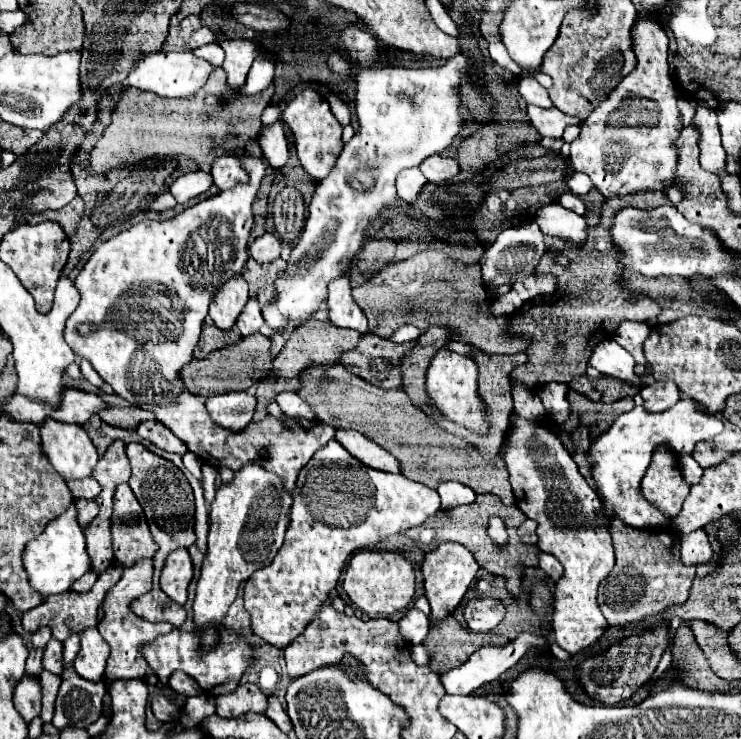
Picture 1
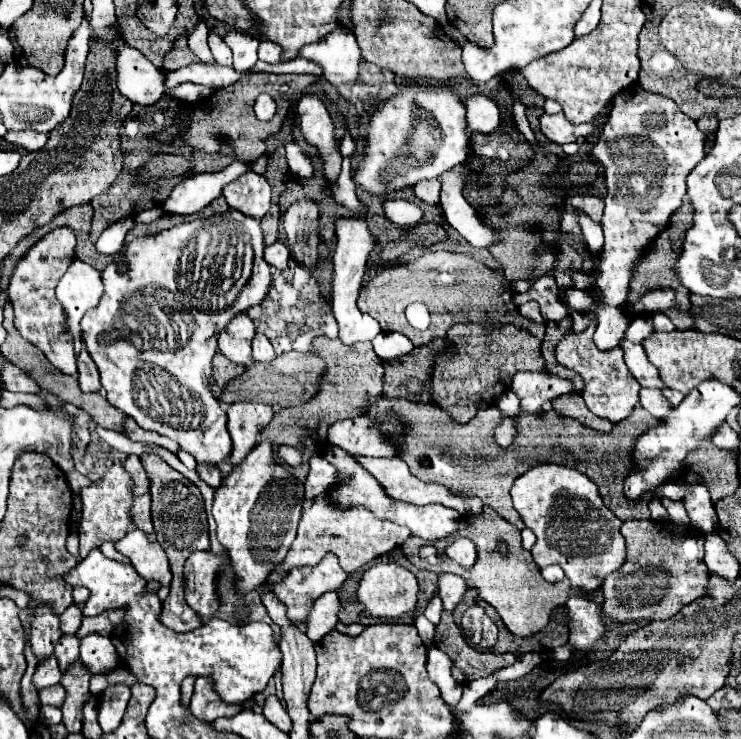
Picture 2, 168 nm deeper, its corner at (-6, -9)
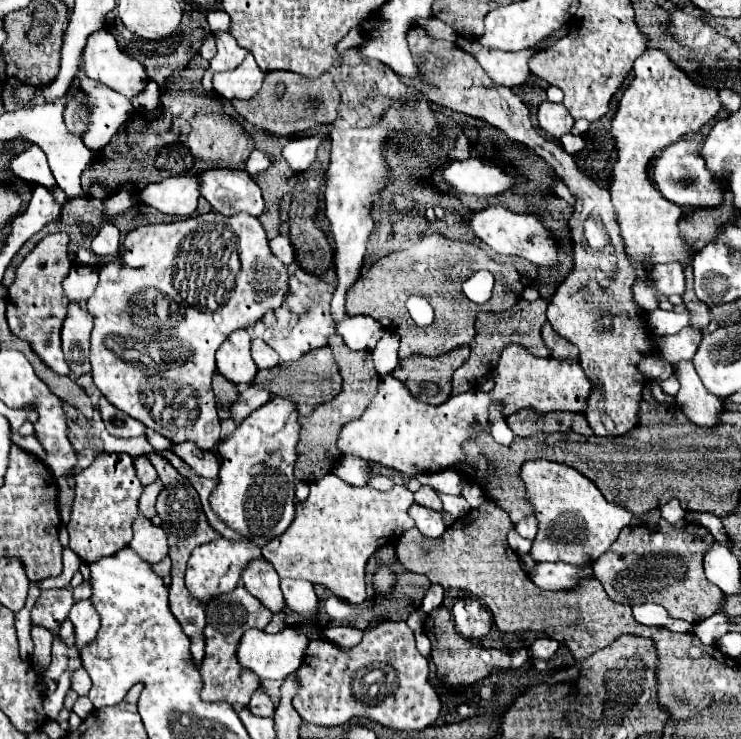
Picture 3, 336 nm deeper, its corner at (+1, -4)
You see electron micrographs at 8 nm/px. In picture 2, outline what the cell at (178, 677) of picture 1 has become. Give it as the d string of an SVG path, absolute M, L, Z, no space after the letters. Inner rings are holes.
M198 678L194 682L194 694L192 694L192 704L190 710L196 718L212 722L216 718L222 716L234 716L240 712L240 706L228 706L226 702L222 702L218 698L218 694L214 692L212 684L206 678Z

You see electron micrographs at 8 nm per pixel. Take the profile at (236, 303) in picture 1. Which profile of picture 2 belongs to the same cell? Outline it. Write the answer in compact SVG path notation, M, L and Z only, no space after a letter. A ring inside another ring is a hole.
M244 312L234 316L234 320L230 320L230 324L224 328L224 332L220 332L218 336L218 350L232 362L242 364L242 366L250 366L254 360L250 356L250 342L256 334L254 322L252 318Z

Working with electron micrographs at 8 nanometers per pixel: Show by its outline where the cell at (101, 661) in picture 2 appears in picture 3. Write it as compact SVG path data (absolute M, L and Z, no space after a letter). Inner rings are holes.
M83 599L83 601L77 601L69 613L69 619L73 621L75 625L75 647L81 649L85 645L89 645L95 637L97 637L97 631L99 631L99 613L95 611L91 599Z

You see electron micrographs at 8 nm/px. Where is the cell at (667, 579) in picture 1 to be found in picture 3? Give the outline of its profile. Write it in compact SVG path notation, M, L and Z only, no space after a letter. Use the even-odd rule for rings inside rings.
M661 519L655 525L625 527L609 551L593 563L593 573L615 603L631 607L639 603L659 603L671 617L699 623L719 613L725 599L703 571L703 555L711 543L711 531L685 519L675 525Z

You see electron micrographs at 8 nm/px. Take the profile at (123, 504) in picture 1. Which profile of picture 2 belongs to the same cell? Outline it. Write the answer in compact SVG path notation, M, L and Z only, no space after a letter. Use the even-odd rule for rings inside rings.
M136 496L132 502L132 522L146 534L152 534L152 518L150 518L150 496Z

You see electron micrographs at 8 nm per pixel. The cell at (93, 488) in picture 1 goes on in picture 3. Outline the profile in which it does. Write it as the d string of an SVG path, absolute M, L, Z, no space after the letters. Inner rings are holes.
M67 475L57 478L57 485L59 489L58 508L62 525L67 525L70 520L75 494L75 491L71 489L67 481L65 481L65 477L67 477Z

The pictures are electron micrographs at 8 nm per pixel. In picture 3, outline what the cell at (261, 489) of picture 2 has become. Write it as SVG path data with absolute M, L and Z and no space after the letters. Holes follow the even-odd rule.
M271 397L269 403L255 409L217 445L223 461L219 485L211 493L211 507L229 527L257 545L279 537L295 517L293 465L299 443L297 407L293 399Z

